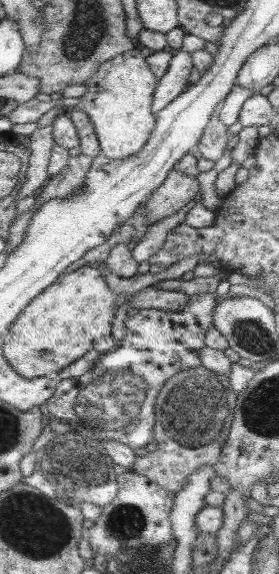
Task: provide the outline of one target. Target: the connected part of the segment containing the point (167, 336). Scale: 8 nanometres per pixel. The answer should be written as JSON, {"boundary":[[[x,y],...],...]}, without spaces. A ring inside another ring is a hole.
{"boundary":[[[216,293],[200,294],[192,297],[191,304],[183,311],[165,311],[165,309],[142,309],[125,321],[128,336],[121,347],[113,352],[106,352],[98,365],[87,375],[61,380],[57,392],[48,401],[50,415],[43,415],[47,426],[58,435],[71,431],[84,434],[85,437],[96,438],[97,441],[121,441],[132,449],[147,447],[157,442],[156,405],[159,395],[167,382],[187,369],[203,366],[201,351],[207,347],[209,330],[216,325],[216,309],[218,295]]]}

